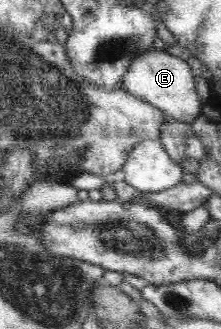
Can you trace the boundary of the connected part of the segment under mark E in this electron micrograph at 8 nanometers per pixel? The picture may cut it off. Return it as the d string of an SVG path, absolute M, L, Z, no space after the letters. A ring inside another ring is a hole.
M151 49L138 55L120 86L125 87L135 97L151 102L151 105L159 108L166 117L191 124L196 117L202 115L201 99L195 89L195 77L189 63L165 51Z

